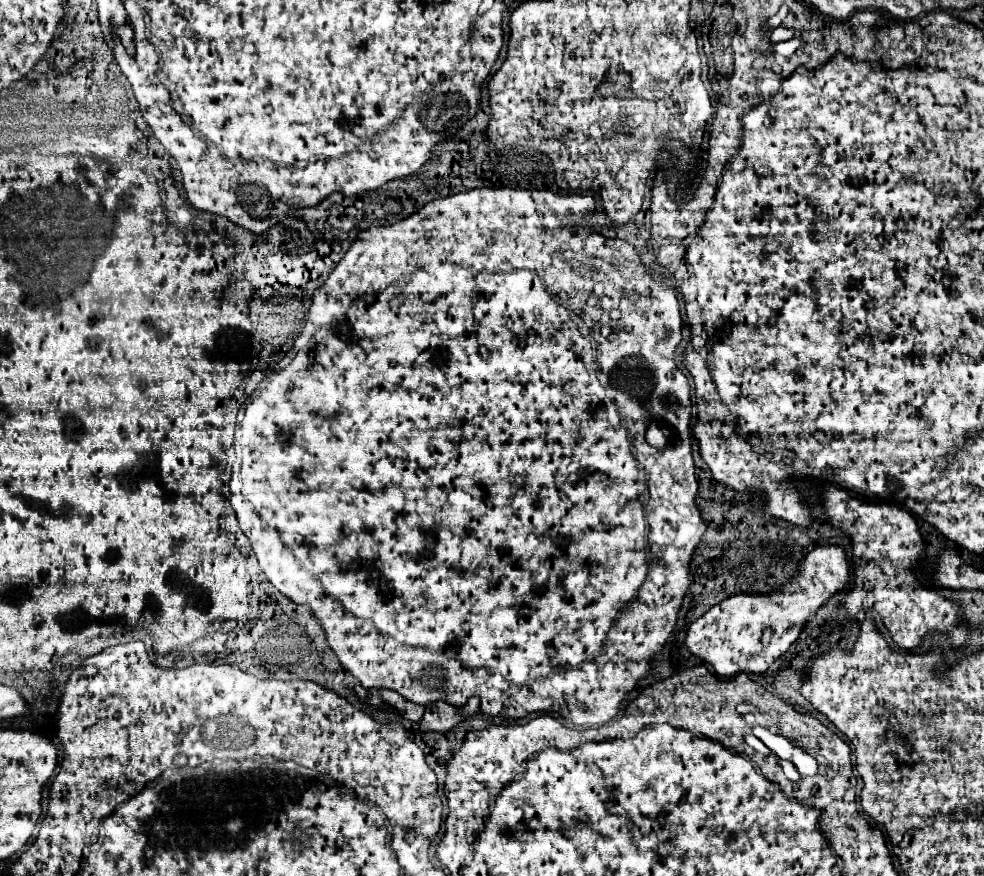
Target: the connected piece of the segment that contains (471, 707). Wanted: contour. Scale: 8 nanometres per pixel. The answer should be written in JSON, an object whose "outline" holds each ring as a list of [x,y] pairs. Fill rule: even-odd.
{"outline":[[[470,698],[462,708],[456,708],[448,702],[432,702],[426,704],[426,712],[420,720],[420,730],[424,732],[446,732],[468,716],[476,716],[480,712],[480,700]]]}

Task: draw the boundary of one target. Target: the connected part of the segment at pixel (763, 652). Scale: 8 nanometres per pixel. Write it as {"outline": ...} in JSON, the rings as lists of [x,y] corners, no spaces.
{"outline":[[[818,546],[800,562],[794,578],[780,590],[766,596],[736,594],[712,606],[690,624],[684,644],[690,654],[712,664],[714,672],[722,678],[732,678],[738,672],[762,674],[798,638],[808,614],[816,612],[832,594],[846,586],[848,576],[850,564],[844,550],[838,546]]]}

